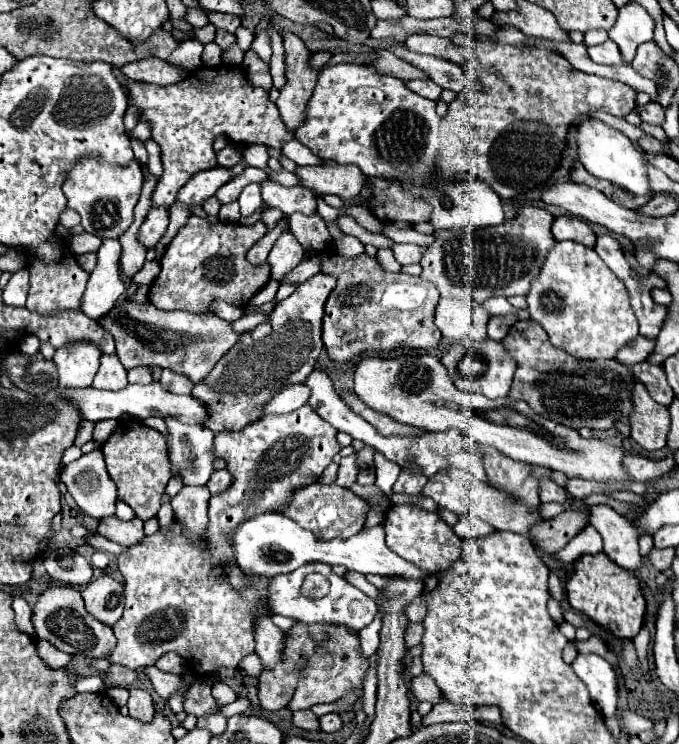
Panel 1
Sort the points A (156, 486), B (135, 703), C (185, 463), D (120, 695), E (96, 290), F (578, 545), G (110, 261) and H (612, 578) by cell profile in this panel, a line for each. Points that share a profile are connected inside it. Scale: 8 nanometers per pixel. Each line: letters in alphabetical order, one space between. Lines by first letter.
A
B
C
D
E G
F
H

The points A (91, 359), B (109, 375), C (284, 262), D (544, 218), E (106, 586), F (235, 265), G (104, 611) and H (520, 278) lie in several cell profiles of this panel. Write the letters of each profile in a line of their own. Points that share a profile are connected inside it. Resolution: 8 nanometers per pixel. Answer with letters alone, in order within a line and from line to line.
A
B
C
D H
E G
F

